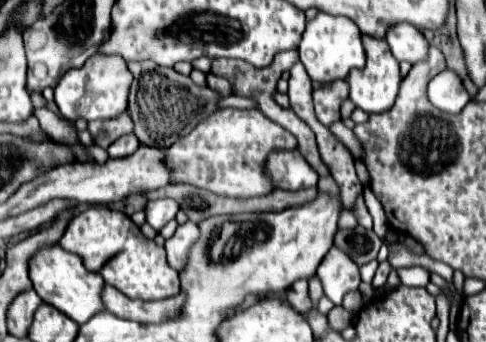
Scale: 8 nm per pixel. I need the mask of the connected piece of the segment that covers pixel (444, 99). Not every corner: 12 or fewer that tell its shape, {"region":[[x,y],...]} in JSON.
{"region":[[444,70],[430,80],[428,100],[446,114],[470,102],[456,72]]}

